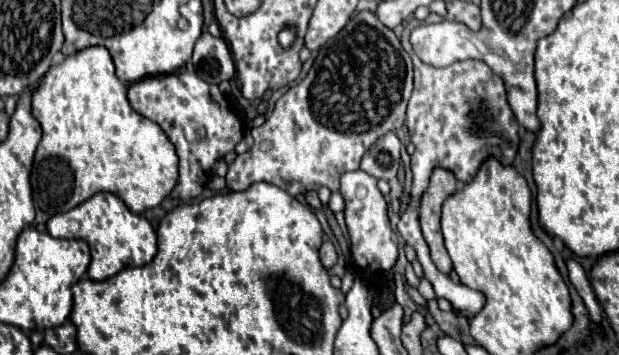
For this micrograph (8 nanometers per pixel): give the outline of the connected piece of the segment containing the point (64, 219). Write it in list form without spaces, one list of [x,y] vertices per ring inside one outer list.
[[[96,194],[66,214],[56,214],[48,222],[48,234],[52,238],[82,238],[88,242],[92,262],[88,276],[92,280],[106,280],[128,266],[144,266],[156,256],[156,232],[150,222],[128,210],[128,206],[116,194]]]

